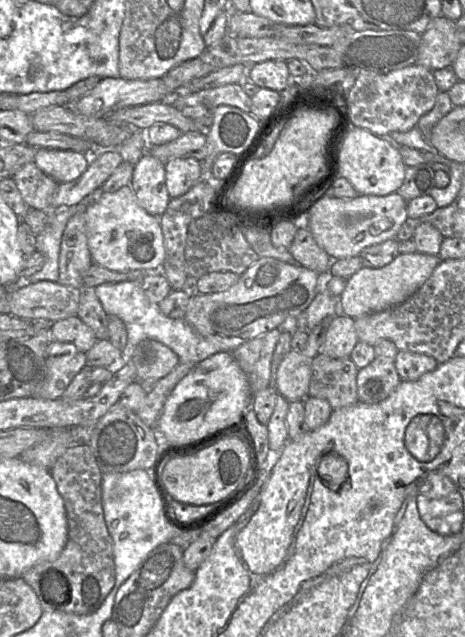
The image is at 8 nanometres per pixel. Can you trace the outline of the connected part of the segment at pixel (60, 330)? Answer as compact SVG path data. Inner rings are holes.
M78 316L59 320L50 329L51 340L67 342L86 353L98 341L94 332Z

